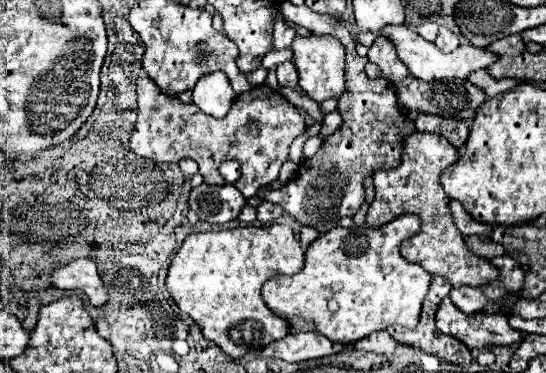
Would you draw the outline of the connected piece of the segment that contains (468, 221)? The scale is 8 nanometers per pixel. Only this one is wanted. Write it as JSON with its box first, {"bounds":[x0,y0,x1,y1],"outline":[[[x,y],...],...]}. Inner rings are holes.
{"bounds":[448,201,492,235],"outline":[[[450,201],[448,207],[450,207],[450,215],[454,219],[454,225],[462,235],[488,235],[490,233],[492,227],[474,221],[458,201]]]}

